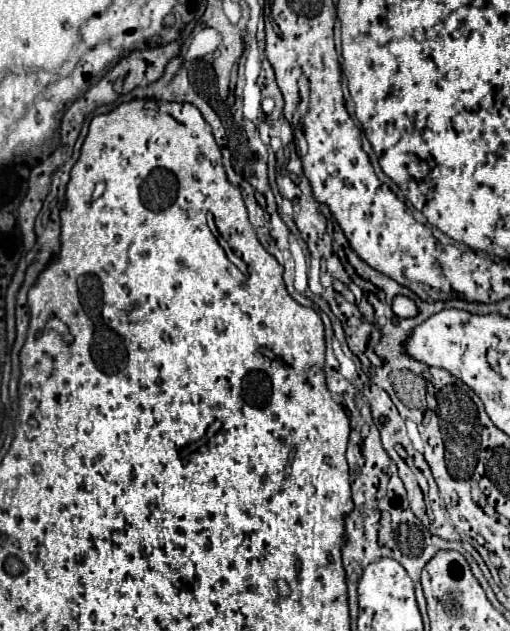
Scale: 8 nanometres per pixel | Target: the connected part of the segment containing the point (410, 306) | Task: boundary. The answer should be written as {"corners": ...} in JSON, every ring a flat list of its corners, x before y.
{"corners":[[401,294,393,298,391,310,393,310,393,314,397,318,413,318,413,316,417,316,417,304,411,298,401,296]]}

